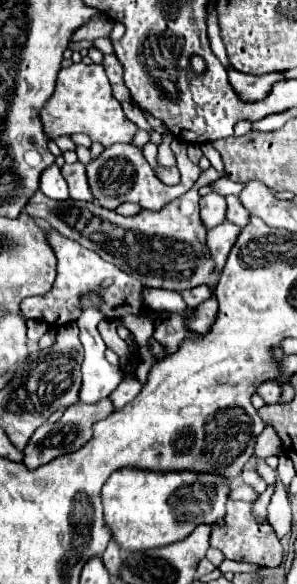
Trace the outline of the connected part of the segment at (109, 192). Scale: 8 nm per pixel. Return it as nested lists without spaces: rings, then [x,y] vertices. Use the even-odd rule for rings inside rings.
[[[174,138],[170,144],[172,151],[175,153],[177,167],[181,174],[179,184],[175,186],[165,186],[153,172],[153,168],[149,166],[149,162],[145,160],[145,156],[141,154],[141,150],[133,144],[115,144],[105,148],[95,160],[91,160],[87,164],[87,178],[89,178],[89,188],[91,194],[95,198],[95,202],[107,210],[115,210],[119,204],[123,202],[135,202],[145,210],[161,210],[165,204],[169,204],[171,200],[183,196],[185,192],[189,192],[193,188],[193,184],[197,182],[202,170],[198,165],[193,164],[187,156],[188,143],[183,142],[179,138]]]

